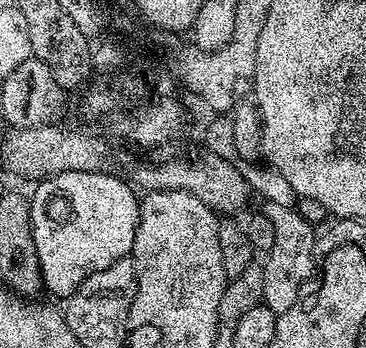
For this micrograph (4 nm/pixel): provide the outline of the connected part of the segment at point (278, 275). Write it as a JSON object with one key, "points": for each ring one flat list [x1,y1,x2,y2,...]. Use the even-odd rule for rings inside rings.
{"points":[[265,203,262,208,264,217,270,222,274,242,266,254,264,265,264,298,262,303,277,314,290,310,305,291,304,283,313,276,318,268,316,241,318,232,296,208,287,208],[316,268,316,269,315,269],[304,288,304,289,303,289],[301,291,301,292,300,292]]}

